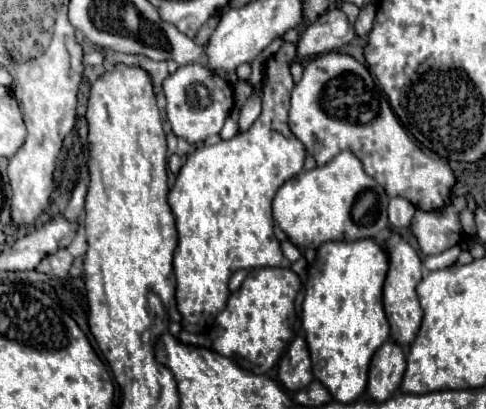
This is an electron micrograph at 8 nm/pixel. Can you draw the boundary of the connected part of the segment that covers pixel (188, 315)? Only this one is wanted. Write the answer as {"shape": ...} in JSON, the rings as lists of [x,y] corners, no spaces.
{"shape":[[[285,43],[271,59],[265,63],[263,79],[263,111],[259,119],[247,129],[237,133],[233,139],[219,141],[215,145],[201,145],[183,163],[177,181],[173,185],[173,201],[169,193],[169,205],[175,209],[179,243],[173,257],[173,269],[177,279],[177,309],[183,315],[181,327],[189,333],[203,333],[211,319],[215,319],[227,303],[229,279],[237,269],[253,267],[291,267],[289,259],[283,255],[279,241],[273,235],[273,215],[271,201],[277,189],[291,177],[295,177],[305,163],[305,145],[291,133],[287,125],[289,95],[293,89],[293,79],[289,73],[289,63],[295,59],[295,43]]]}

